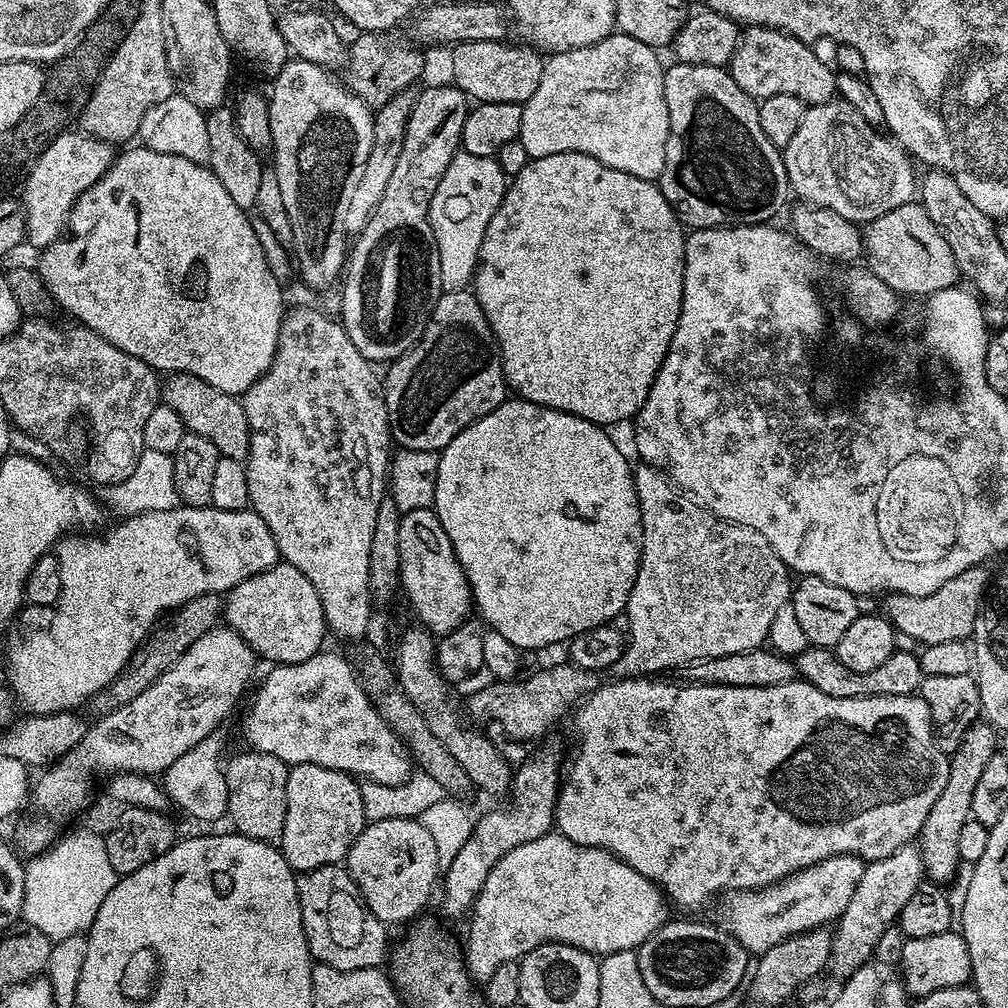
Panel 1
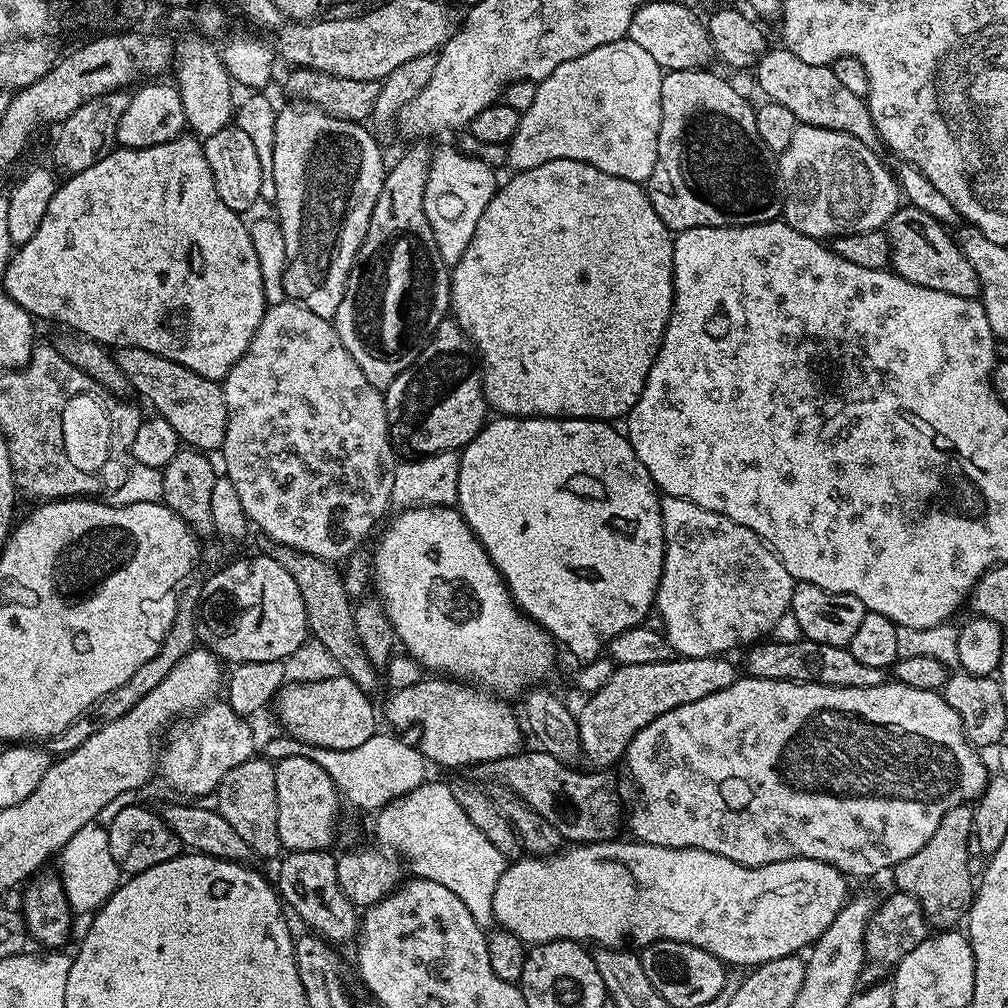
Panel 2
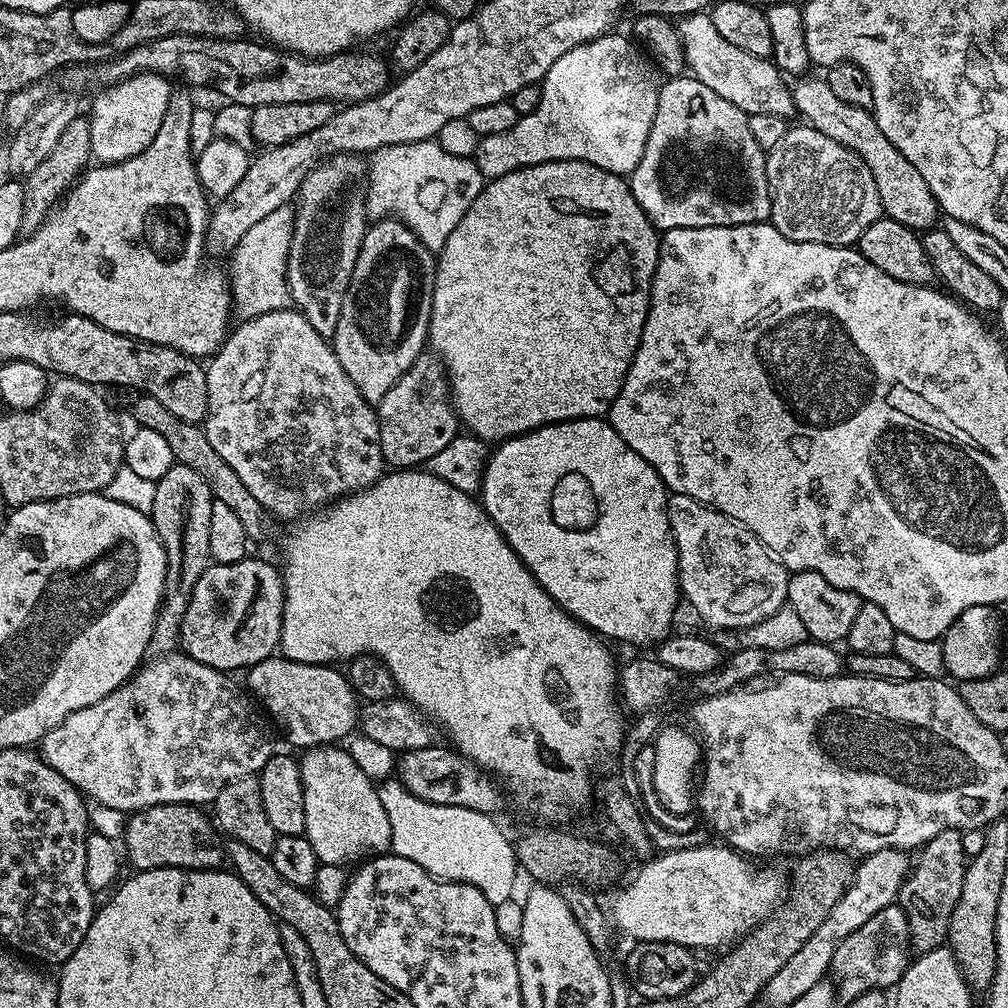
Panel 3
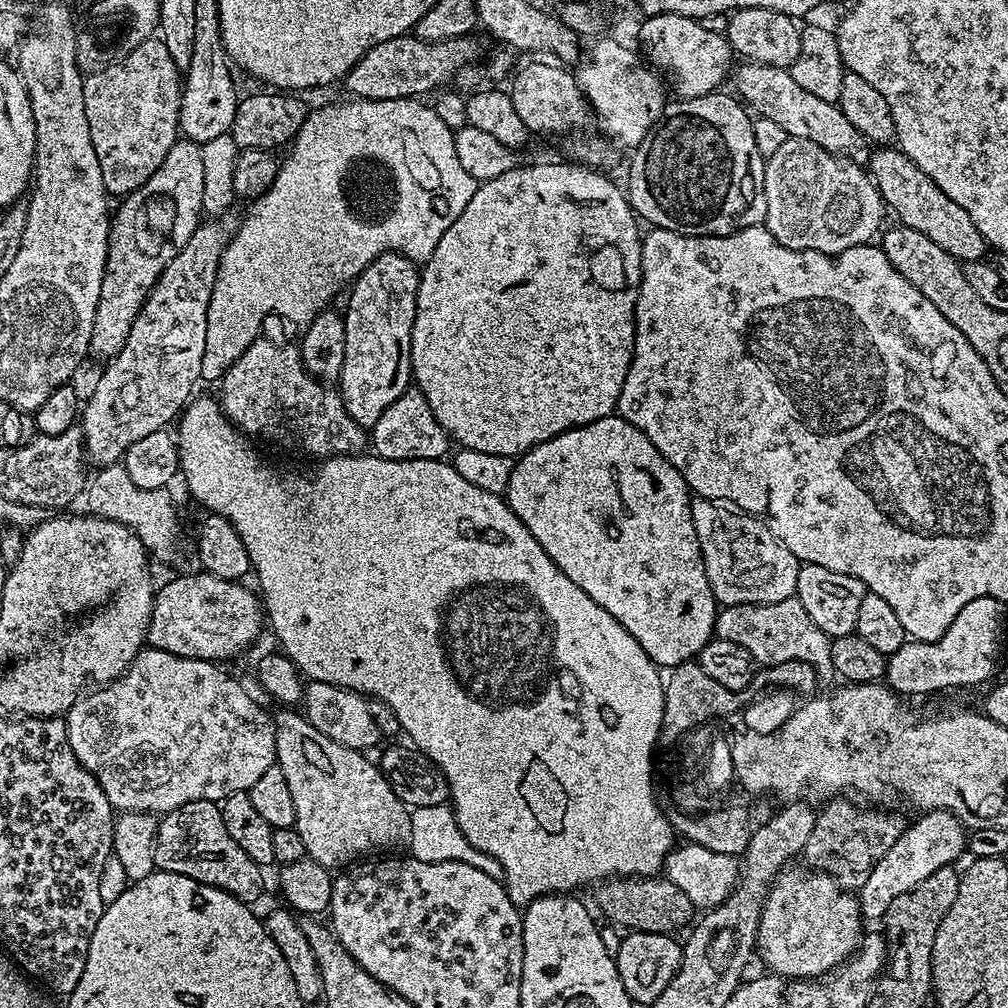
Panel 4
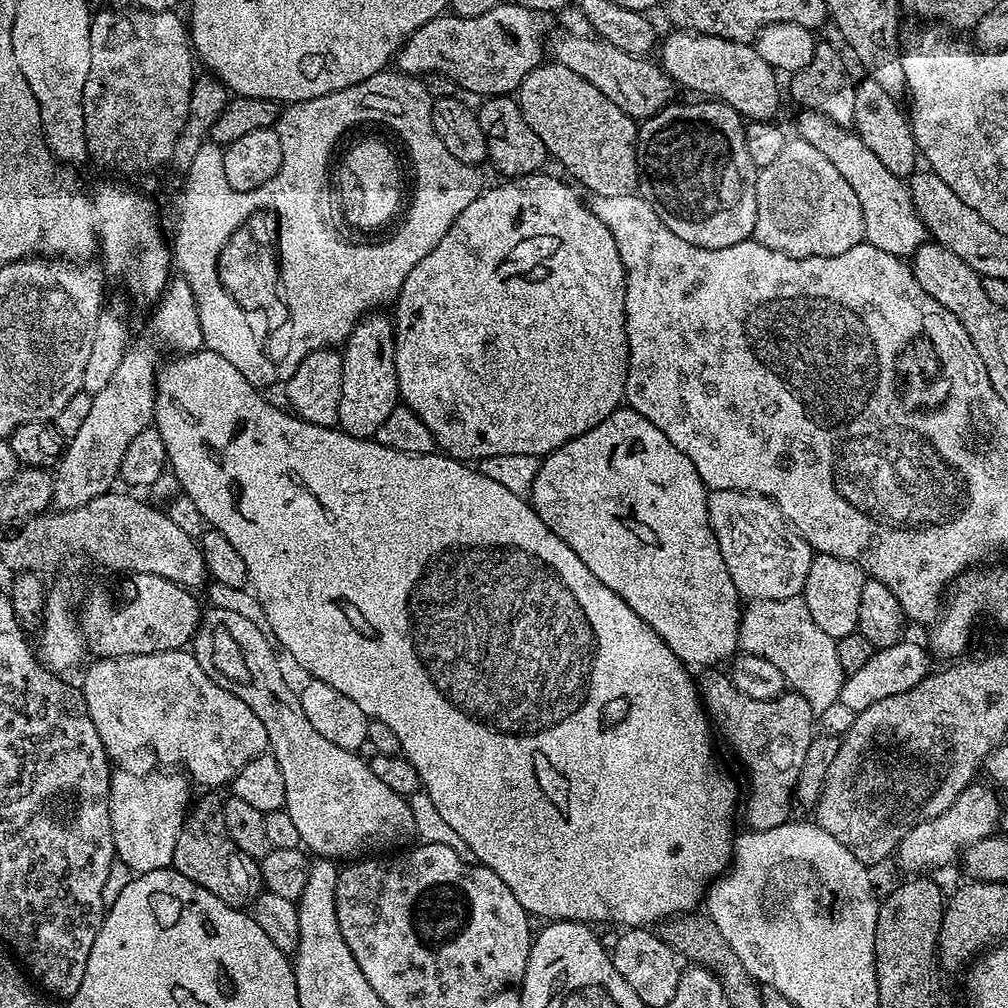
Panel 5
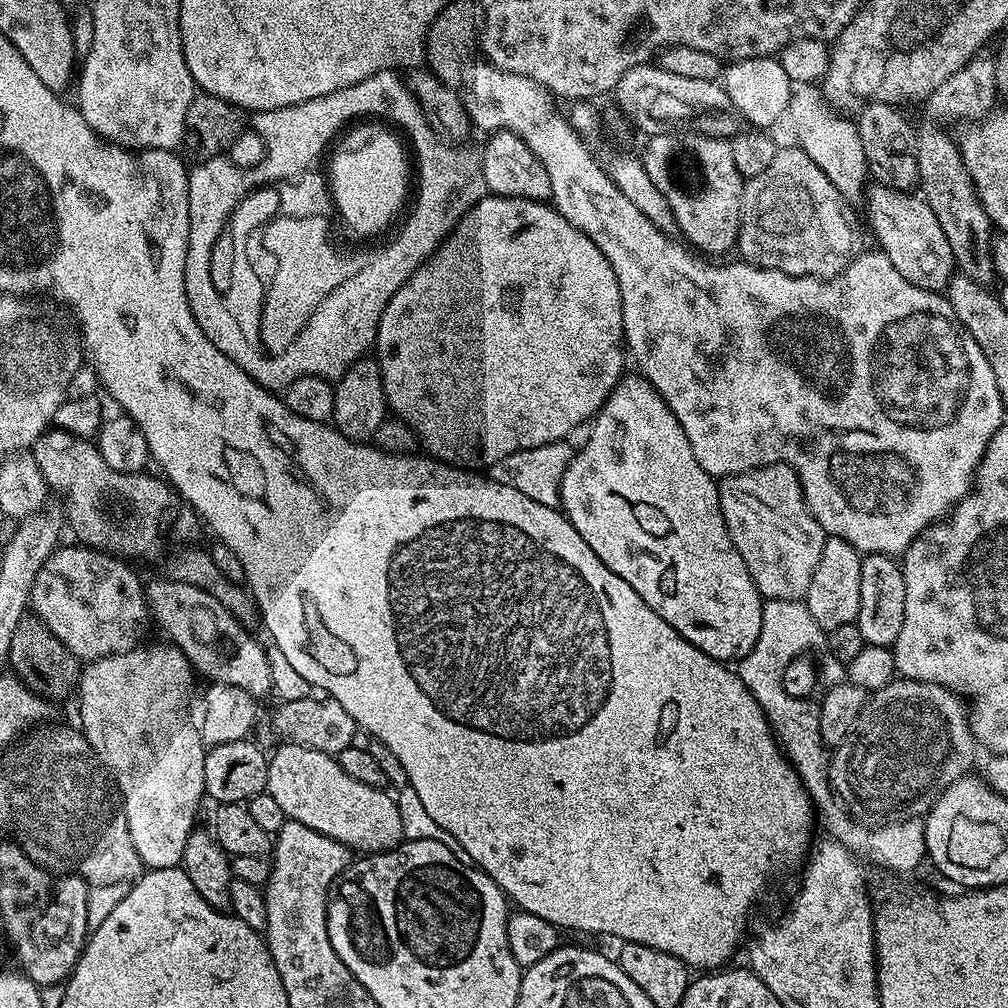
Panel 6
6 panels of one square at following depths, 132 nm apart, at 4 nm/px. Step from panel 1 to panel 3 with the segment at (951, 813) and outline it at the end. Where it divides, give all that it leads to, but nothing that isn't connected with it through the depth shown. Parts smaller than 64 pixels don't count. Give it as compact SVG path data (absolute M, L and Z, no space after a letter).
M955 828L942 830L919 849L917 856L920 857L917 860L915 857L900 888L898 903L906 914L906 922L910 922L912 951L919 954L945 947L948 939L950 918L954 914L954 906L958 906L958 894L962 894L966 867L961 833Z

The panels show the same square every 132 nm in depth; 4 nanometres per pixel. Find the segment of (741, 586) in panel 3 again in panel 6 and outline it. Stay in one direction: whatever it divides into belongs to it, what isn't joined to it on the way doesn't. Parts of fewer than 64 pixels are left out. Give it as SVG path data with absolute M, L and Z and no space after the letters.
M771 464L737 476L723 477L719 486L722 518L761 597L764 600L803 600L810 586L810 578L814 578L814 570L818 570L818 558L822 558L826 533L806 506L804 491L796 471L788 464Z

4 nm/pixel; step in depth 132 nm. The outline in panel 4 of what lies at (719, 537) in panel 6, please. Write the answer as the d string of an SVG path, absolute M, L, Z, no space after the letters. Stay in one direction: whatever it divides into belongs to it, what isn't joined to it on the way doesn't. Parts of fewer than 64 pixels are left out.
M613 414L577 428L567 428L562 434L534 446L513 463L506 499L510 510L518 514L526 530L530 530L534 538L538 538L538 546L542 546L542 550L550 554L554 566L558 566L558 570L562 570L562 574L566 574L566 578L570 578L574 586L586 590L586 594L590 594L590 598L594 598L594 602L598 602L598 606L602 606L606 614L614 614L614 618L618 618L618 622L622 622L622 626L626 626L626 630L634 634L634 642L638 642L638 646L642 646L642 650L646 650L649 658L661 669L671 670L680 664L695 661L702 646L706 646L713 639L718 605L716 595L710 590L710 582L706 578L706 566L698 534L694 530L693 497L682 474L678 474L678 470L674 470L674 466L670 466L670 462L666 462L662 454L658 454L654 442L650 442L650 438L646 438L646 434L638 430L638 426L626 422L619 414Z

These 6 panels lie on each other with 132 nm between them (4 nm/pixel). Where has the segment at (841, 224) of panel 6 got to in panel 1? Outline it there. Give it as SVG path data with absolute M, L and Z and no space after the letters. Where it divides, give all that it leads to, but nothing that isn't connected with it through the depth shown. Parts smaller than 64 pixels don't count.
M839 98L805 107L802 122L794 138L790 138L788 145L782 149L782 155L788 187L795 195L796 192L800 195L797 197L803 203L826 206L826 210L834 210L834 214L842 214L842 218L861 226L874 218L882 218L882 214L890 214L890 210L898 210L898 206L913 203L918 192L918 174L916 176L912 170L913 161L908 153L891 135L866 122L866 118L862 118L862 114L858 114L850 102Z

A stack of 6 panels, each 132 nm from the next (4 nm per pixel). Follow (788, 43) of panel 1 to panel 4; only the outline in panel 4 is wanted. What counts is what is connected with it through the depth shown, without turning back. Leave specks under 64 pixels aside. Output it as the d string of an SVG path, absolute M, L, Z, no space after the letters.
M880 146L876 153L867 161L866 168L873 180L880 197L884 199L889 209L896 211L896 216L901 225L910 230L918 230L918 234L926 234L930 242L938 242L946 254L953 256L955 260L967 262L970 260L983 260L986 253L986 241L984 235L970 222L970 214L954 202L954 198L946 198L942 190L933 182L909 156L904 155L896 146Z

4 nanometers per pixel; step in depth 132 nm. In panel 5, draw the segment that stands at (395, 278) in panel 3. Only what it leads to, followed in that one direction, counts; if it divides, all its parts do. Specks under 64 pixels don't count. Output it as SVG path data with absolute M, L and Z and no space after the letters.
M373 310L357 320L354 330L342 345L342 399L338 402L336 423L340 431L354 438L375 437L378 426L390 418L390 410L398 407L400 391L394 366L392 316Z

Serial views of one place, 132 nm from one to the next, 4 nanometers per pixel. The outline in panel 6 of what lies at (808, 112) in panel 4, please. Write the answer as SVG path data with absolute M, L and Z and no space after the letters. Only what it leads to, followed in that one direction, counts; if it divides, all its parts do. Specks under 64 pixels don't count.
M873 183L866 192L867 208L867 227L868 224L872 227L880 243L877 244L879 251L890 258L894 270L922 290L943 293L957 271L956 259L950 250L950 242L946 242L946 234L942 234L942 226L938 226L938 218L934 218L934 210L930 210L923 195Z

